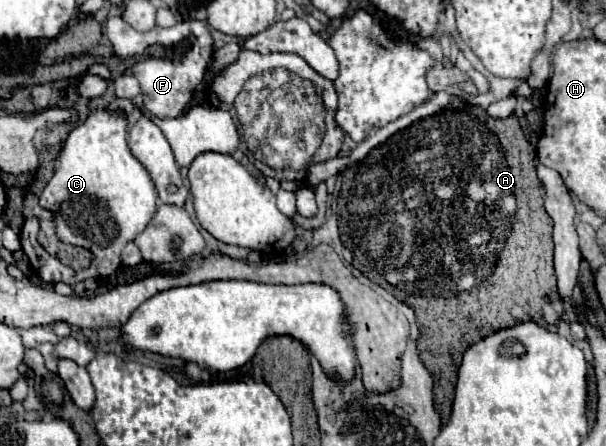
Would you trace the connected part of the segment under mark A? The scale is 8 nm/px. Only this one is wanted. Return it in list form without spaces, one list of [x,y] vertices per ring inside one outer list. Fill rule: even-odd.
[[[452,97],[452,103],[444,111],[440,111],[440,113],[436,113],[432,117],[420,119],[418,123],[412,123],[410,127],[402,129],[400,133],[392,135],[380,147],[376,147],[366,159],[362,159],[362,161],[346,167],[346,171],[342,173],[342,177],[344,177],[342,189],[340,189],[340,195],[338,195],[338,225],[342,229],[342,241],[344,241],[344,245],[350,247],[350,251],[354,253],[352,265],[358,271],[362,271],[376,285],[378,285],[378,277],[382,277],[380,287],[384,287],[388,293],[392,293],[402,303],[410,305],[414,309],[414,313],[416,313],[418,327],[420,327],[418,353],[420,353],[422,363],[426,365],[426,369],[430,369],[430,373],[434,377],[436,407],[442,413],[440,417],[442,417],[444,425],[450,419],[448,407],[450,407],[452,397],[454,397],[452,391],[454,391],[454,385],[456,385],[462,353],[470,345],[474,345],[480,339],[488,337],[490,333],[494,333],[498,329],[512,327],[512,325],[522,323],[522,321],[536,321],[536,323],[552,329],[552,325],[546,321],[544,307],[548,305],[548,301],[562,303],[562,299],[556,297],[558,295],[556,273],[554,273],[554,267],[552,267],[552,251],[554,251],[552,225],[554,225],[554,221],[550,217],[540,217],[540,211],[544,209],[544,195],[546,195],[546,191],[544,191],[544,185],[536,177],[536,167],[534,167],[536,149],[524,137],[524,131],[520,127],[520,121],[518,121],[516,113],[512,113],[506,119],[494,119],[486,111],[482,111],[482,107],[476,107],[476,115],[474,115],[472,109],[464,109],[462,103],[466,103],[466,101],[462,101],[460,97]],[[344,201],[346,201],[350,217],[344,217]]]

